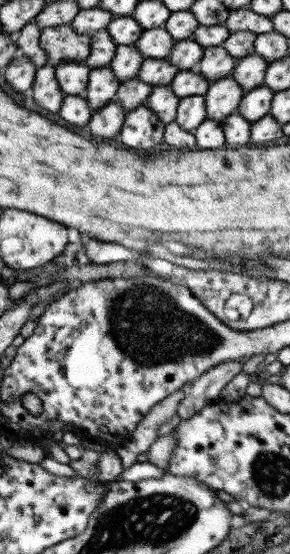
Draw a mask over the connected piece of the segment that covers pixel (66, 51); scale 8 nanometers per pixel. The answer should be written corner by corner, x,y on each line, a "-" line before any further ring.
68,25
40,30
38,46
45,51
46,64
55,69
61,60
83,62
90,50
90,35
75,34

